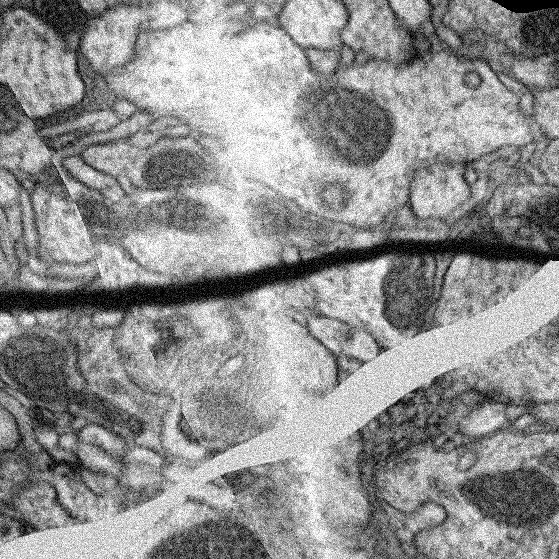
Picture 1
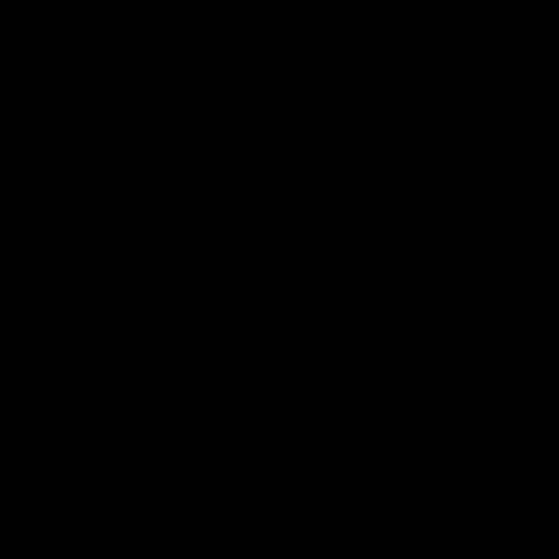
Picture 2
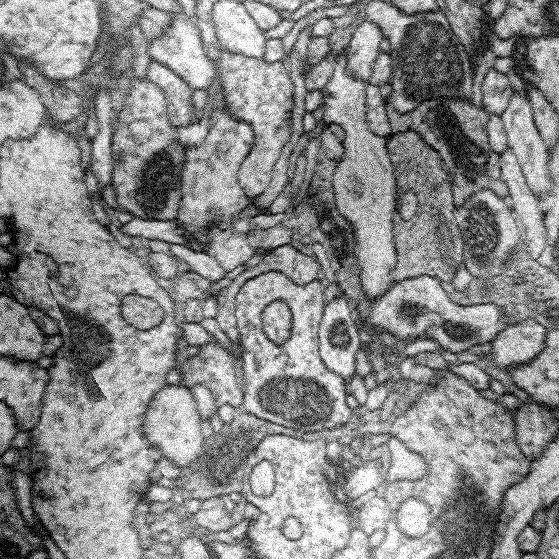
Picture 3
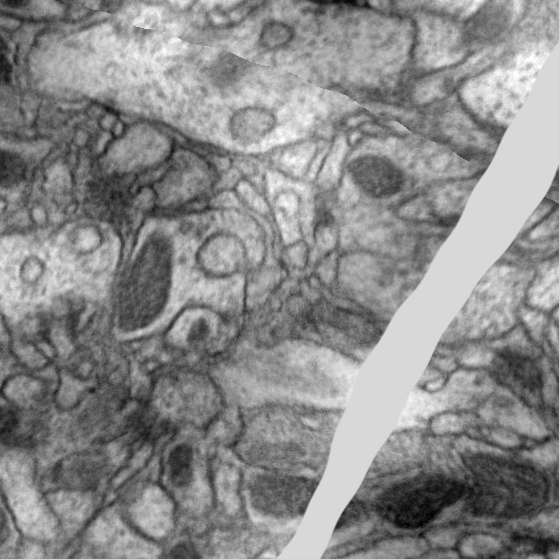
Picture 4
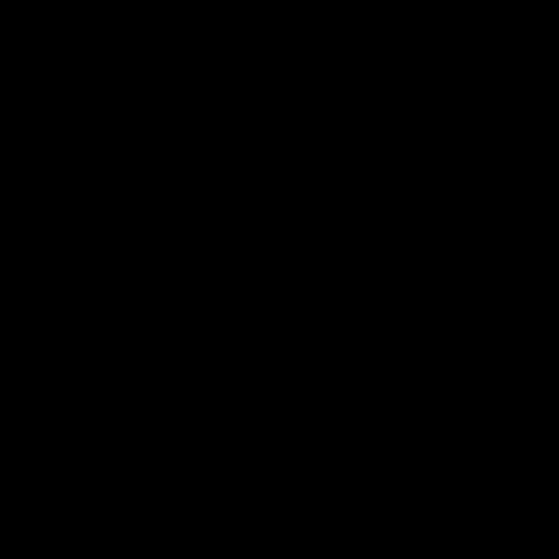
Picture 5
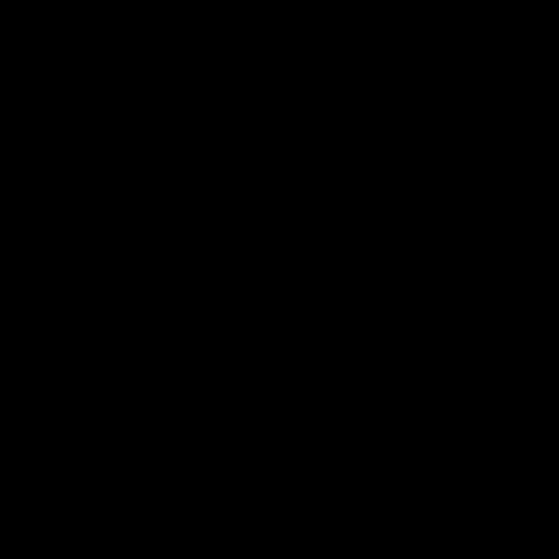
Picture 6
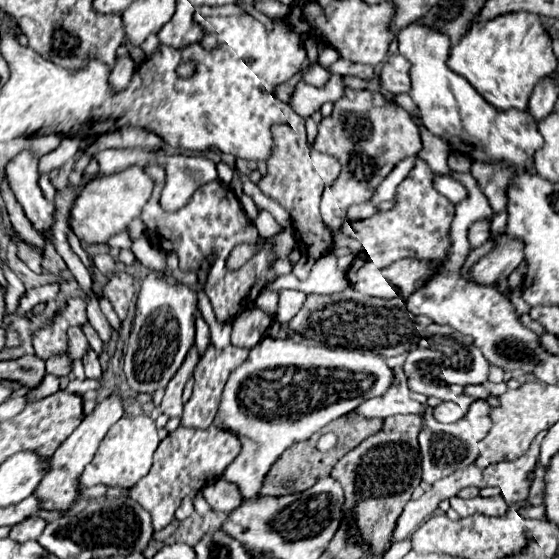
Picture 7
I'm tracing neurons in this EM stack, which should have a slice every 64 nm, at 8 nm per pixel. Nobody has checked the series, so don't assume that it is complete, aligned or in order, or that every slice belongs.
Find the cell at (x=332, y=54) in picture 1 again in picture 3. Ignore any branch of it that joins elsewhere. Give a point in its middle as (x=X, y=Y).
(x=42, y=319)

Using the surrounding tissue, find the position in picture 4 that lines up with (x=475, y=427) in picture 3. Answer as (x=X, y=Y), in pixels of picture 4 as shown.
(x=88, y=455)

